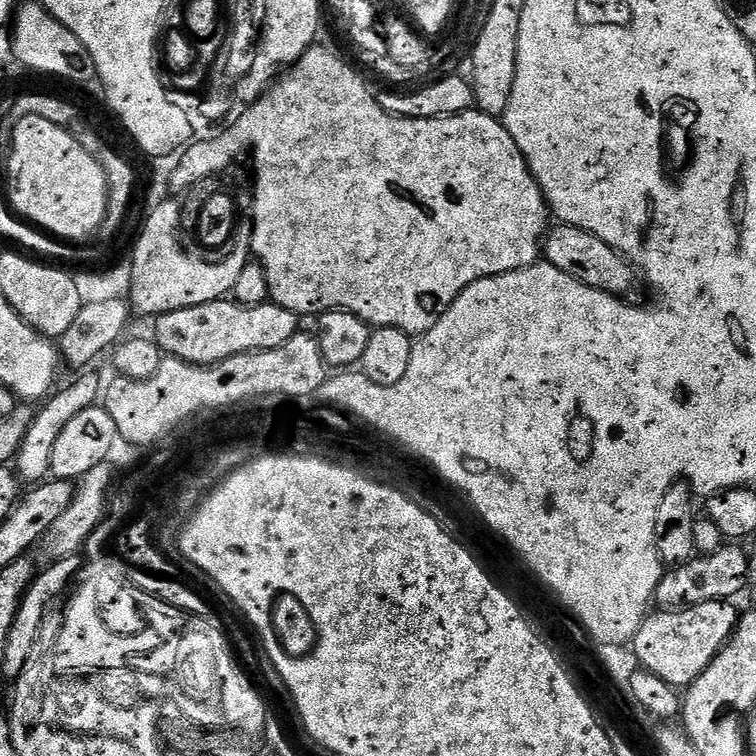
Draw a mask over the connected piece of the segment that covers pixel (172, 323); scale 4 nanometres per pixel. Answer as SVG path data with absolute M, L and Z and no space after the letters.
M225 298L162 314L155 317L154 324L154 339L165 357L173 356L182 362L207 366L238 354L274 350L296 336L302 320L296 313L271 302L246 306L237 300Z

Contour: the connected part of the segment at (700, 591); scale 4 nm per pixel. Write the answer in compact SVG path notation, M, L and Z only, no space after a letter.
M725 546L716 552L697 555L686 563L665 571L656 588L655 603L664 610L679 610L685 605L711 600L731 601L736 598L732 596L745 591L748 582L748 558L749 553L743 552L740 546Z

